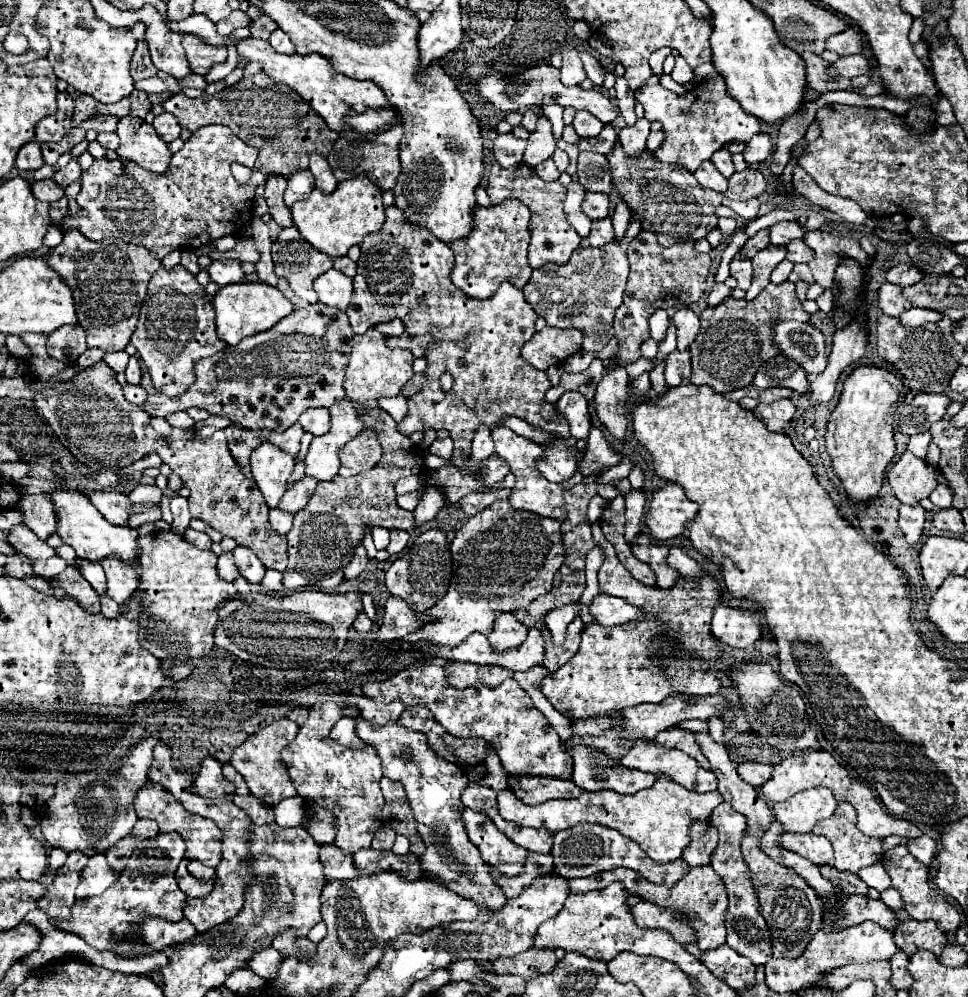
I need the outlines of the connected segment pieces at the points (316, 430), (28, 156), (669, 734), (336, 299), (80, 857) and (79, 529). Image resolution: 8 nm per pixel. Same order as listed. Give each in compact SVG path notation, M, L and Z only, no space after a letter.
M315 407L315 409L307 409L301 417L299 423L305 431L313 433L313 435L323 435L325 431L329 431L331 427L331 413L325 407Z
M29 141L19 149L15 167L17 169L39 169L43 163L45 161L43 161L43 155L41 155L41 147L35 141Z
M673 725L665 731L661 731L661 735L655 737L655 743L661 743L665 747L679 747L681 751L685 751L689 757L693 757L695 761L699 761L699 765L703 769L709 769L709 761L705 759L705 755L701 753L699 743L695 741L695 733L681 729L679 725Z
M329 269L313 281L313 287L315 287L321 303L339 307L339 309L347 309L347 305L351 301L353 283L351 283L351 277L347 277L345 273L337 271L337 269Z
M73 851L73 853L67 857L65 869L67 869L67 871L73 871L73 873L79 873L79 871L85 867L87 861L89 861L89 857L85 857L85 853L81 853L81 851Z
M55 491L51 493L51 499L55 503L57 511L57 533L61 535L63 543L71 545L75 553L83 559L89 559L91 563L101 563L105 557L117 553L119 559L129 565L139 565L139 543L137 543L137 529L125 527L125 525L113 525L103 519L103 515L93 507L93 503L87 499L87 495L79 491Z

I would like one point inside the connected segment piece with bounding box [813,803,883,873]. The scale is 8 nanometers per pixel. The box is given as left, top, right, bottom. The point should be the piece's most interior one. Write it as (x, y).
(853, 850)

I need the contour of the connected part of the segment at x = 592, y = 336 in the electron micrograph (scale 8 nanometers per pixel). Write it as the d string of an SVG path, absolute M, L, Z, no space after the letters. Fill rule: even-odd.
M633 217L629 235L625 235L625 243L609 243L599 249L579 247L577 251L573 251L573 257L565 265L545 263L543 267L533 269L533 275L523 289L527 303L553 327L579 329L583 333L585 351L601 351L613 337L613 317L621 305L629 275L627 245L639 231L641 223L637 217Z

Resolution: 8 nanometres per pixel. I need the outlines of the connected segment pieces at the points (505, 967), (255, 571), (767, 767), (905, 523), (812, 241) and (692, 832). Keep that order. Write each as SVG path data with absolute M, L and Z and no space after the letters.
M527 949L515 957L499 957L493 963L493 971L497 975L519 975L525 981L553 971L557 959L551 949Z
M237 545L235 551L233 551L233 557L235 557L235 565L239 569L239 573L251 581L251 583L259 583L265 575L265 565L257 559L257 555L245 547L245 545Z
M745 761L737 767L739 775L743 781L747 781L753 787L761 787L773 773L771 763L755 763L755 761Z
M901 505L899 507L899 527L909 545L915 545L921 539L925 523L925 509L921 505Z
M807 231L805 243L815 251L815 257L809 261L809 269L821 287L833 287L835 267L839 265L841 255L853 257L853 259L861 261L861 265L869 263L869 257L865 255L865 251L861 249L861 245L857 241L843 239L839 235Z
M697 819L689 827L689 845L683 849L681 859L689 867L709 865L711 853L717 847L717 829L709 819Z

